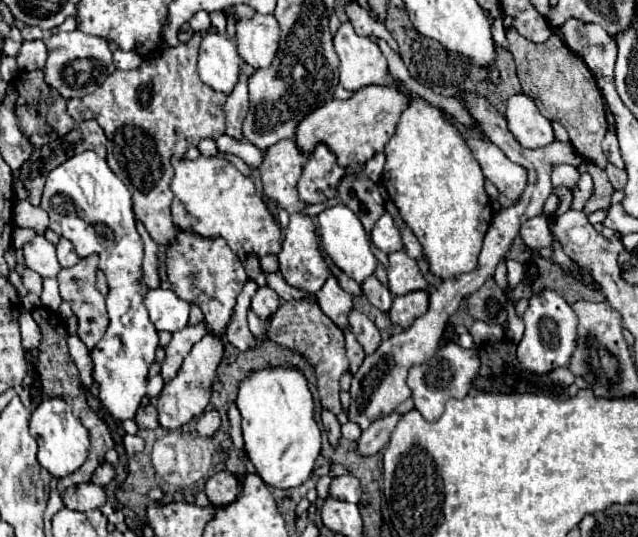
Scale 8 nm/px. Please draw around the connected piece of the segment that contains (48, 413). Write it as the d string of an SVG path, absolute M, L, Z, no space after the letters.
M62 398L44 400L30 418L30 434L38 440L38 462L54 476L64 478L76 472L88 458L88 430L72 414L72 408Z

